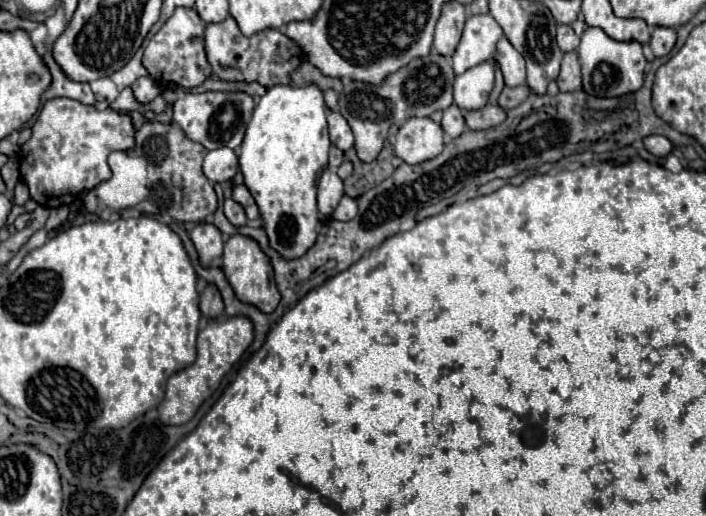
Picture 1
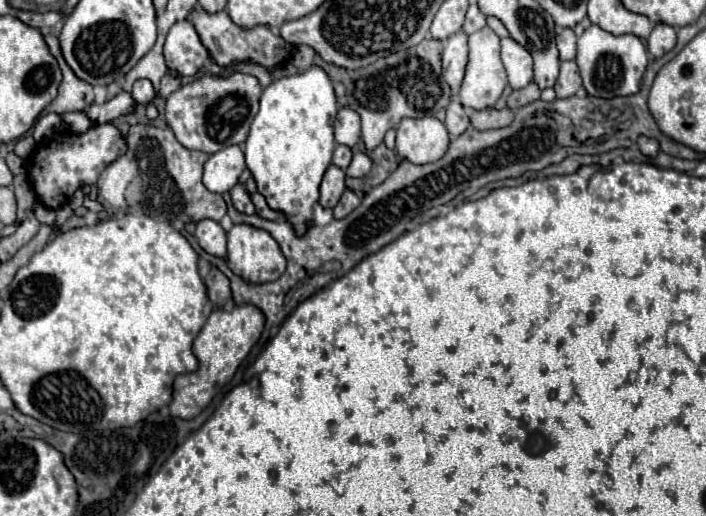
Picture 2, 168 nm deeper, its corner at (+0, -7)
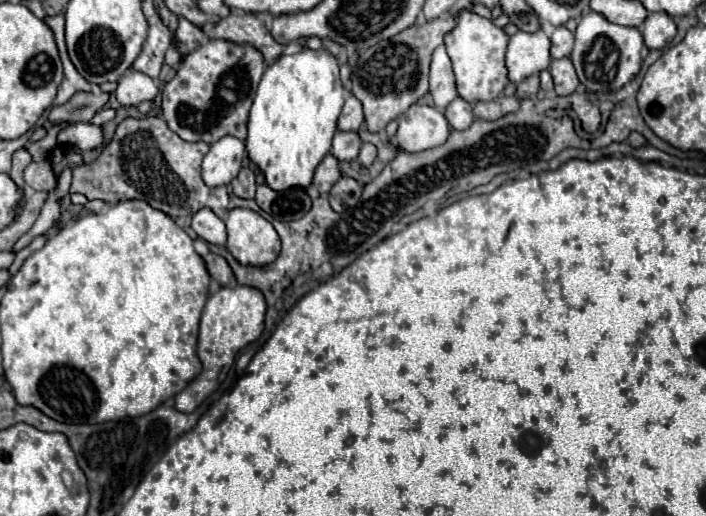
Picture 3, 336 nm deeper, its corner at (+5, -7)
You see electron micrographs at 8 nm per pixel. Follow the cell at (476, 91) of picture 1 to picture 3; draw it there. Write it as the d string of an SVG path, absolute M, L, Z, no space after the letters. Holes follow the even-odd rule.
M464 11L458 19L458 25L446 35L446 49L452 59L458 95L468 103L478 101L490 101L496 99L504 87L508 85L506 79L506 65L504 65L504 53L506 53L506 39L504 35L490 19L478 17L476 13Z

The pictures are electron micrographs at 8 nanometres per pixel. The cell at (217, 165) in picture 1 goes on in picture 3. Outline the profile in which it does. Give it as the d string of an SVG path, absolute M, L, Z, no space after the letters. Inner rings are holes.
M222 137L210 147L202 161L202 181L208 187L230 185L230 181L242 169L244 159L244 141L234 137Z

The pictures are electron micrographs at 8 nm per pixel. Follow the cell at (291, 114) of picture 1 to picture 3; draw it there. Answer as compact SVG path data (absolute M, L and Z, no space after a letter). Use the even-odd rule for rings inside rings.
M304 49L294 55L282 55L264 71L254 105L250 109L246 153L248 159L266 177L266 185L270 189L274 191L286 191L292 187L308 189L318 163L330 153L332 137L336 133L336 119L342 111L342 103L344 103L344 87L340 83L338 63L328 51Z

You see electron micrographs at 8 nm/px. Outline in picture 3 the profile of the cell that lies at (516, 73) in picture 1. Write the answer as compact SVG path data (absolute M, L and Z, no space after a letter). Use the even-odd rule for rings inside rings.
M520 31L510 37L506 49L506 69L510 83L518 85L522 79L548 69L550 61L550 39L544 31L534 35Z

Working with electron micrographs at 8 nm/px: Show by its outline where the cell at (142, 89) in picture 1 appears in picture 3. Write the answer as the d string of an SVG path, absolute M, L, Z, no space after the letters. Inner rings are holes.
M132 71L128 77L124 77L122 81L118 81L118 89L116 89L116 99L120 101L120 105L140 105L142 101L152 101L158 93L156 83L140 73L140 71Z

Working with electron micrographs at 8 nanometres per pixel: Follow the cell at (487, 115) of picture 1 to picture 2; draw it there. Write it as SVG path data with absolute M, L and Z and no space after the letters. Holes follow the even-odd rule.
M509 107L505 109L481 109L481 111L469 111L469 119L471 125L479 131L485 129L499 129L499 127L507 127L513 121L513 111Z

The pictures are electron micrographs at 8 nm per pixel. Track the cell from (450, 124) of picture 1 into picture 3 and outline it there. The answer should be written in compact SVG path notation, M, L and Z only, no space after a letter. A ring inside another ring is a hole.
M456 97L456 99L454 99L454 101L444 109L444 117L448 119L448 123L450 123L452 129L462 131L462 129L466 129L466 127L474 121L472 105L466 103L464 99Z

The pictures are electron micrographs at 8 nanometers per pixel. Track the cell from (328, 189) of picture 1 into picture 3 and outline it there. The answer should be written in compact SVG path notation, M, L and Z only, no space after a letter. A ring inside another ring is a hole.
M326 155L322 159L322 163L316 167L312 183L318 189L318 193L326 197L340 177L342 177L342 173L340 173L340 167L338 167L338 161L332 155Z

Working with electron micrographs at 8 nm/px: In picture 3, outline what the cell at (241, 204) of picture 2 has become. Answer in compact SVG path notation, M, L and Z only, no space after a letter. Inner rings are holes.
M242 169L234 179L232 179L232 191L236 197L240 199L252 199L254 191L256 191L256 181L254 181L254 173L250 169Z

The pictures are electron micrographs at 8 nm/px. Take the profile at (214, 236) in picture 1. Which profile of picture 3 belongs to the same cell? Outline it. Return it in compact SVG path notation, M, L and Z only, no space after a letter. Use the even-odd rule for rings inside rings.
M202 209L192 217L192 229L200 239L204 239L212 245L224 245L226 243L224 221L218 219L210 209Z

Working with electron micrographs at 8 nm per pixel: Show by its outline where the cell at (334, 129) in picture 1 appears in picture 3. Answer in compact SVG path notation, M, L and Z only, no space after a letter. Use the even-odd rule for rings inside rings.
M348 95L346 103L342 107L342 113L338 117L338 129L340 131L358 131L362 121L364 121L362 105L358 103L358 99L354 99L354 95Z

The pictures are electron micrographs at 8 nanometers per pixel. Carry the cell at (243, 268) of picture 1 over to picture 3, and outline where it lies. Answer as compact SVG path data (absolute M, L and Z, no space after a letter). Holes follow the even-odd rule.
M234 209L228 215L226 249L240 265L266 267L280 255L280 239L274 227L250 209Z

